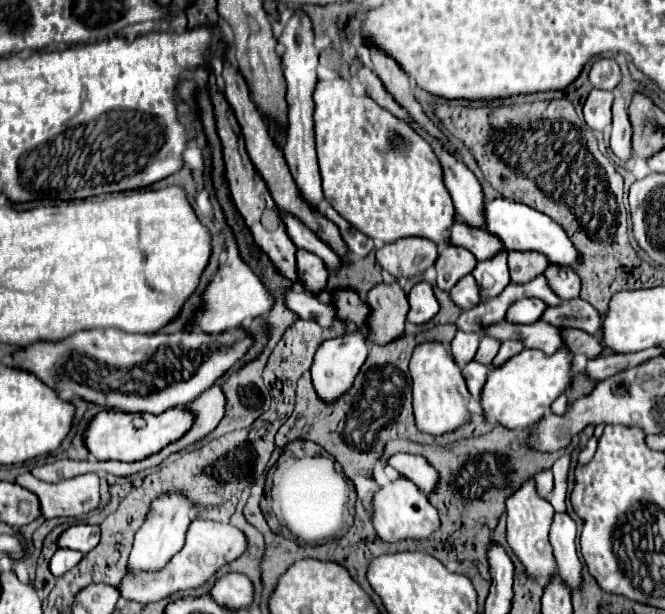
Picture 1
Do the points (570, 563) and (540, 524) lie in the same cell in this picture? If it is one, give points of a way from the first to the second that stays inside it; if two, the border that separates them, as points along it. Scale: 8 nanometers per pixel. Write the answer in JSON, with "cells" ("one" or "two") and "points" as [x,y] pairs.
{"cells":"two","points":[[555,512],[554,517],[552,518],[552,525],[549,531],[549,541],[552,545],[552,550],[556,559],[556,572]]}

